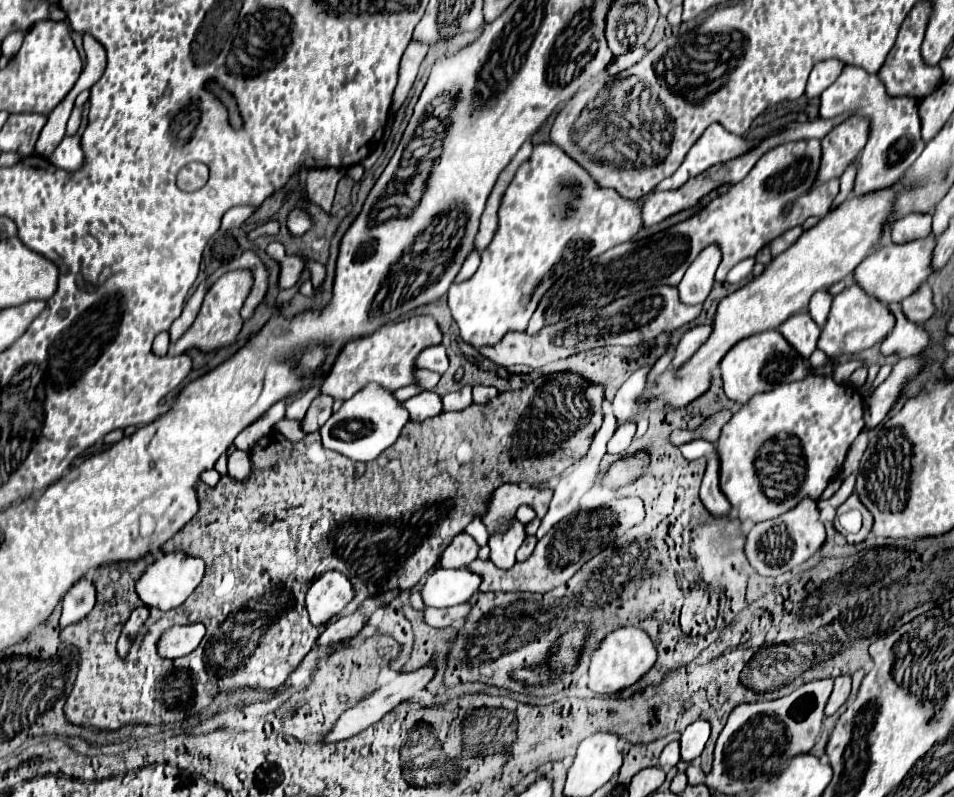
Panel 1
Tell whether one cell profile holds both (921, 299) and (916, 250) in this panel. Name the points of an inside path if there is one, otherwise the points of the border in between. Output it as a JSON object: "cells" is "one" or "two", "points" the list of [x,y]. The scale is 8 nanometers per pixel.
{"cells":"two","points":[[899,304],[902,300],[905,300],[907,297],[910,297],[910,294],[913,294],[917,289],[919,289],[925,281],[930,280]]}

